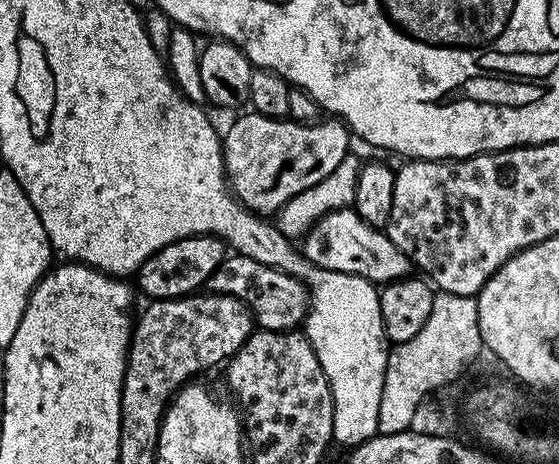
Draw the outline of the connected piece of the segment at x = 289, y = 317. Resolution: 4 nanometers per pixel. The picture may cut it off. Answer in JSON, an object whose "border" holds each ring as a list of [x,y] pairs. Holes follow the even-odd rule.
{"border":[[[239,255],[225,256],[216,268],[210,289],[213,293],[230,295],[244,301],[253,322],[260,329],[292,331],[307,318],[310,294],[307,285],[299,277],[292,277],[285,270],[275,269],[266,263],[258,263],[249,257]],[[297,324],[297,325],[296,325]]]}

